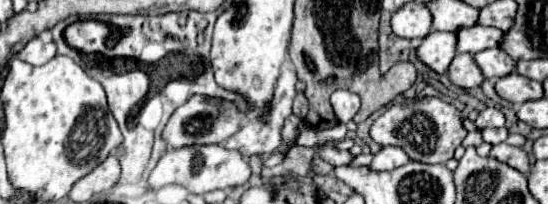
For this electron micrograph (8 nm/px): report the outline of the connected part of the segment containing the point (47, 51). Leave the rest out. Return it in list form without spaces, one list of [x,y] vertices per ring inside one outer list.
[[[35,37],[25,45],[21,53],[17,53],[17,57],[31,65],[43,65],[55,57],[55,43],[43,43],[39,37]]]

